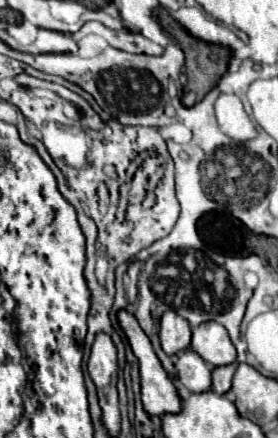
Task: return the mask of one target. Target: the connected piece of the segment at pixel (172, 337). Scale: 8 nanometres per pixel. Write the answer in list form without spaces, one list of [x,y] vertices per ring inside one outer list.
[[[168,310],[160,318],[160,344],[168,356],[174,356],[190,346],[190,324],[176,312]]]

